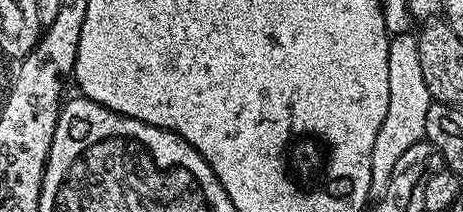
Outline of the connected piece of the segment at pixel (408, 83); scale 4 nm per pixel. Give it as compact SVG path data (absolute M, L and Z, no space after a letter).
M414 32L397 34L389 45L389 109L385 109L385 121L377 129L377 141L373 141L371 162L371 195L385 193L389 177L393 177L393 165L413 145L424 142L425 117L432 105L429 89L425 89L425 77L421 77L421 57L418 36Z

